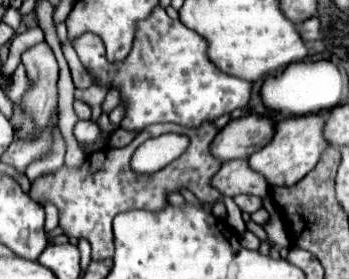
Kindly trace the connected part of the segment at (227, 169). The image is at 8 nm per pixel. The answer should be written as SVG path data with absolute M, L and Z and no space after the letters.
M231 160L221 166L221 170L213 176L213 186L221 190L223 196L235 194L253 194L259 198L267 196L267 180L259 176L253 168L249 168L247 160Z

